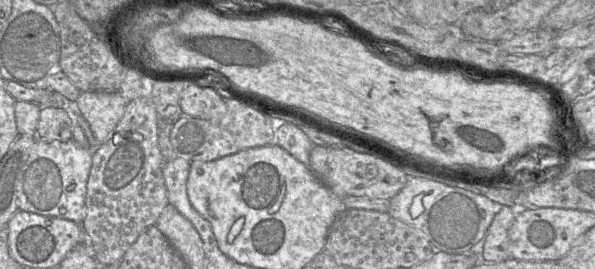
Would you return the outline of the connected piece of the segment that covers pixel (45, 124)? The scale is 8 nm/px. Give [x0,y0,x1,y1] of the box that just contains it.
[36,106,72,142]

